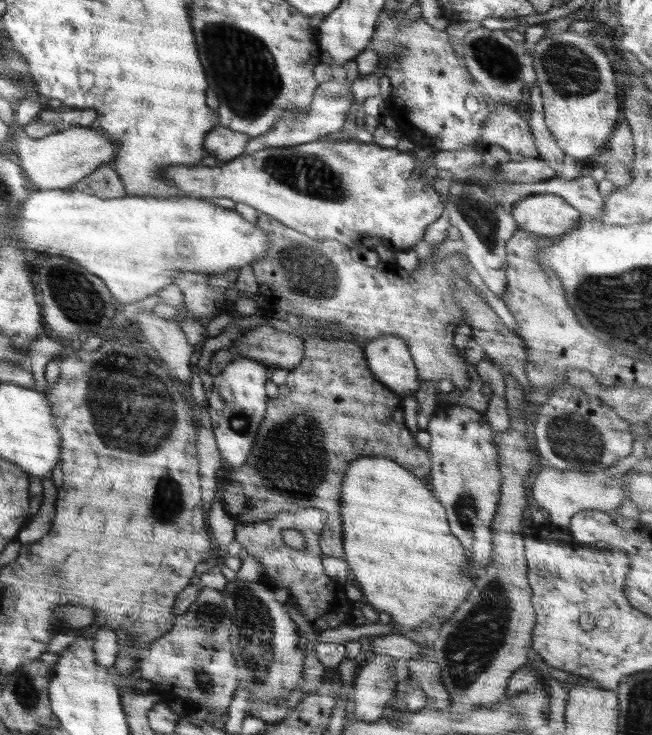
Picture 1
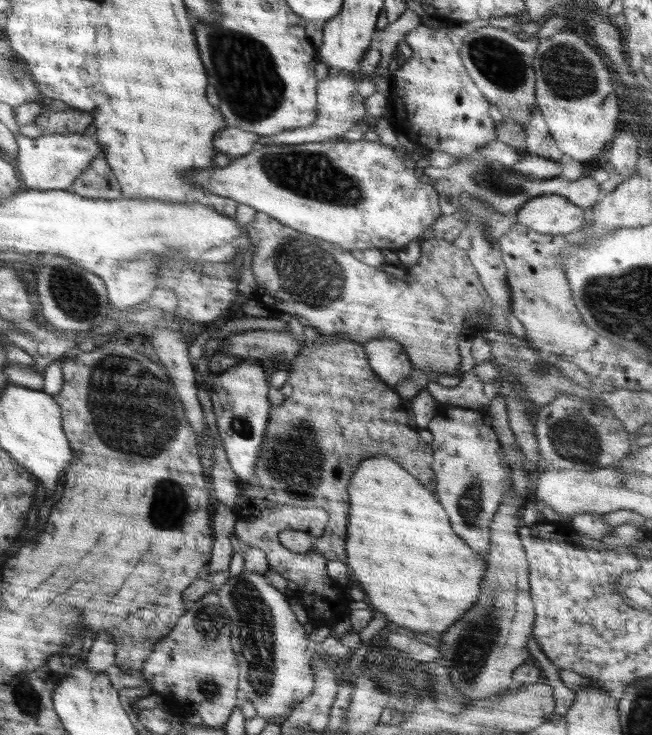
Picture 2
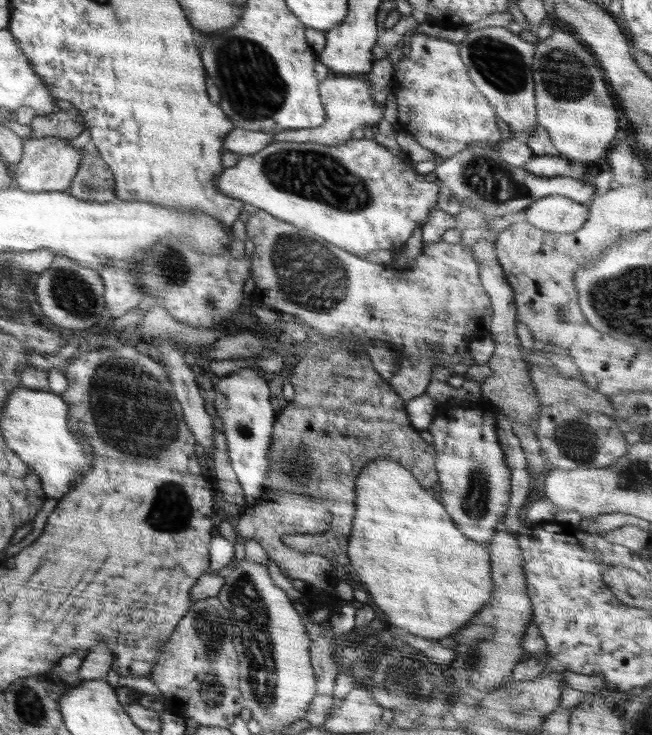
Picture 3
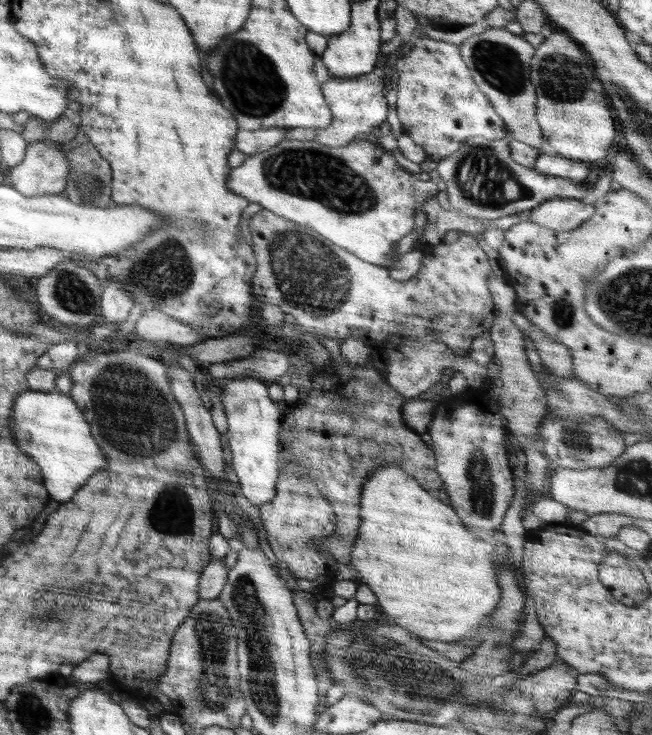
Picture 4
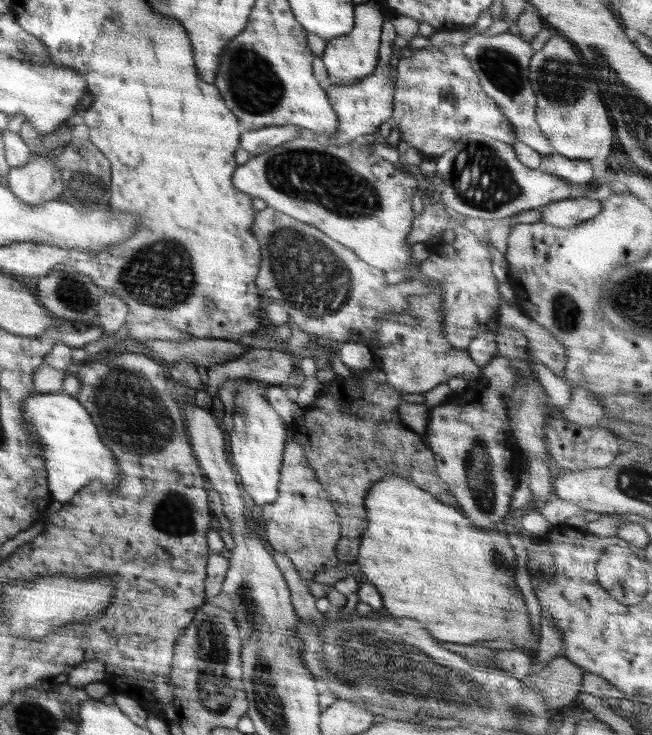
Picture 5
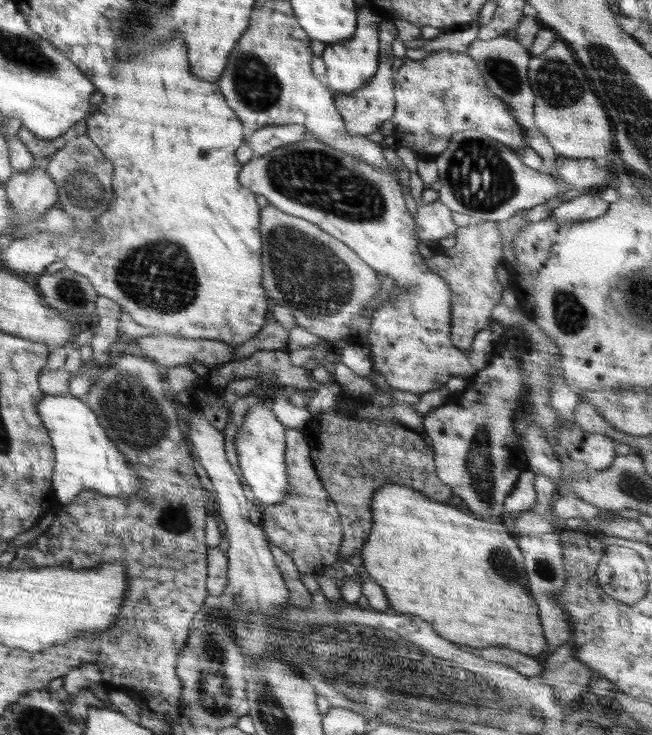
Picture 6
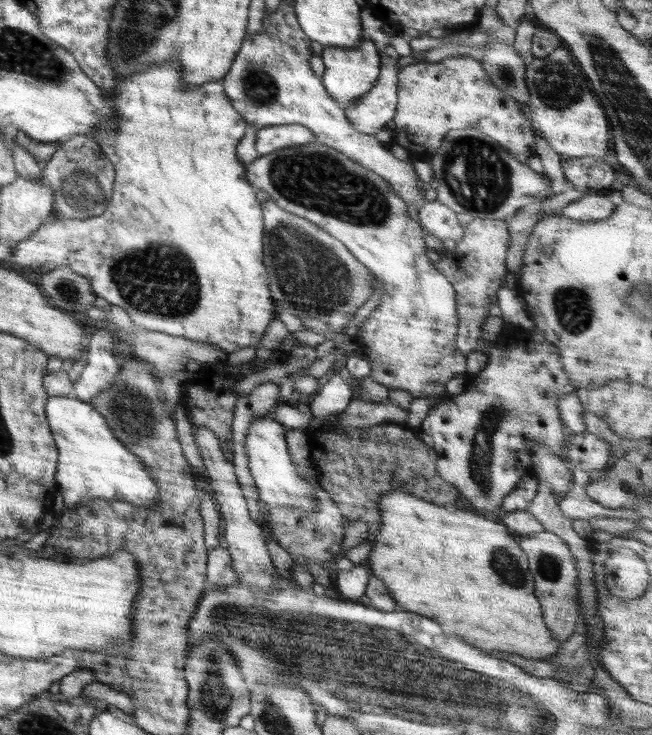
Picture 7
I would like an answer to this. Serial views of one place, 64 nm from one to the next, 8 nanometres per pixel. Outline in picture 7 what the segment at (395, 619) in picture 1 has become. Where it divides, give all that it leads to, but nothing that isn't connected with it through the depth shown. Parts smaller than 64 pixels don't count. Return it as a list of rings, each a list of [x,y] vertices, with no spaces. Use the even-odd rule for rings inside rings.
[[[400,490],[382,496],[380,517],[382,526],[374,534],[366,565],[372,575],[384,582],[396,600],[398,610],[402,608],[428,616],[430,620],[436,620],[444,632],[457,634],[485,652],[509,652],[531,659],[548,659],[559,651],[562,642],[553,637],[544,623],[544,610],[535,596],[535,580],[528,572],[528,557],[520,548],[517,536],[496,518],[462,510],[448,512],[444,506],[436,506]]]

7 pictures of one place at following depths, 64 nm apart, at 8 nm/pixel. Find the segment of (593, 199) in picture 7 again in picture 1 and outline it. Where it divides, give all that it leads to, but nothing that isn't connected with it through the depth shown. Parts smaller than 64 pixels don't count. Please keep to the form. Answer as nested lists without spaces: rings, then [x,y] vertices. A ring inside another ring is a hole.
[[[552,193],[527,196],[510,213],[518,228],[540,236],[559,237],[582,221],[577,208]]]

